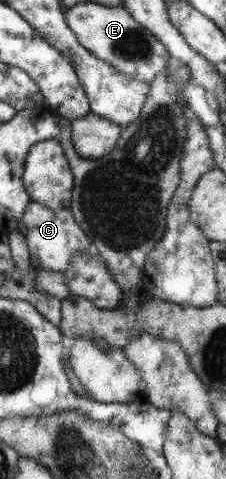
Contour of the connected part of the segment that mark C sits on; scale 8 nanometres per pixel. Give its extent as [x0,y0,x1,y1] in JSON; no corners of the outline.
[17,201,94,273]

